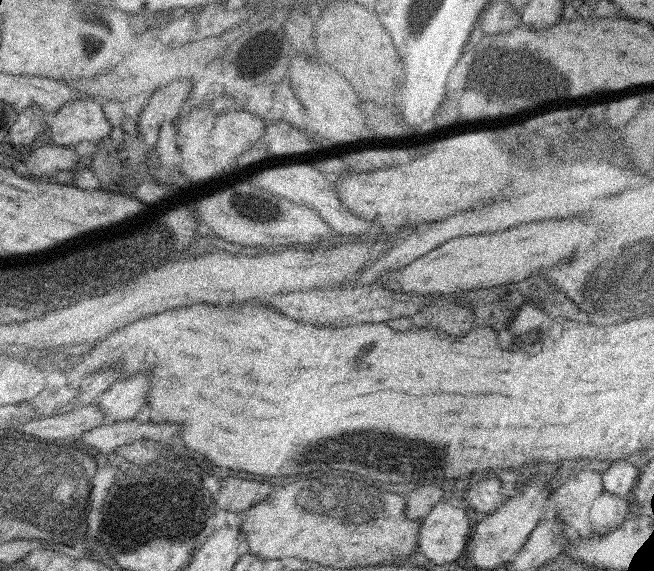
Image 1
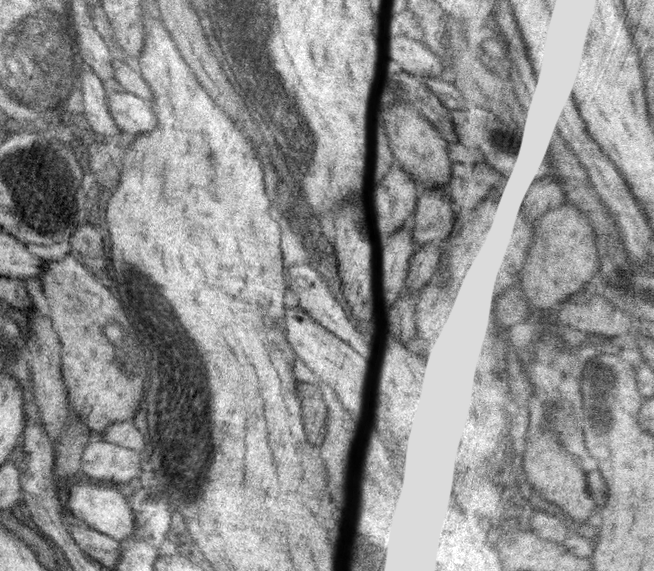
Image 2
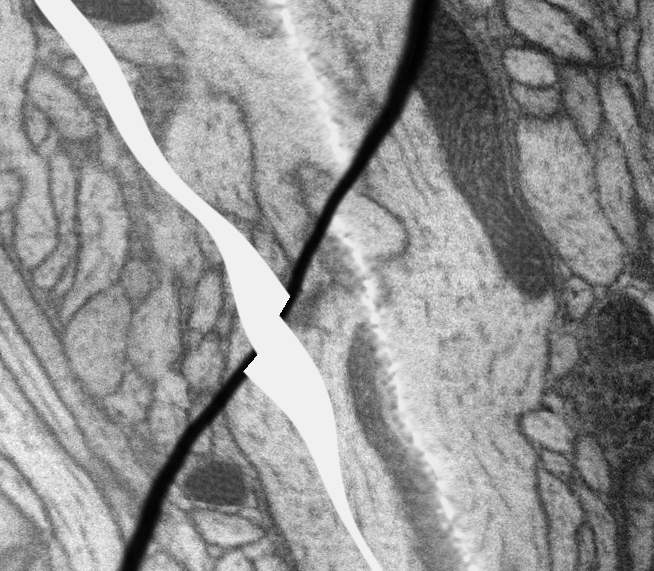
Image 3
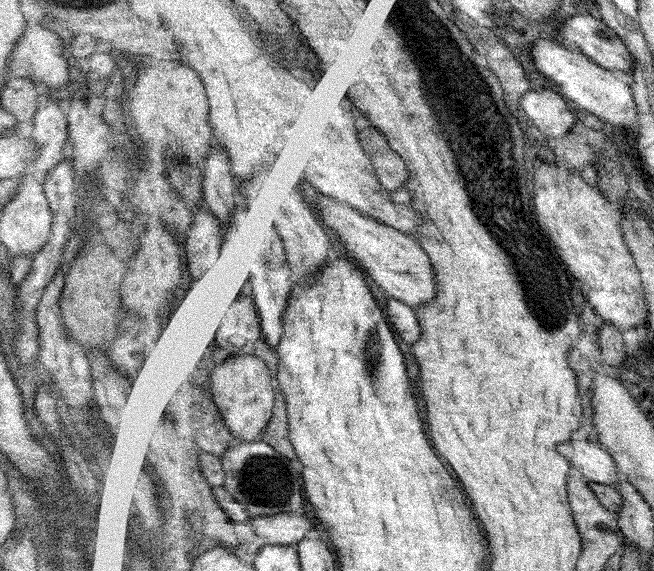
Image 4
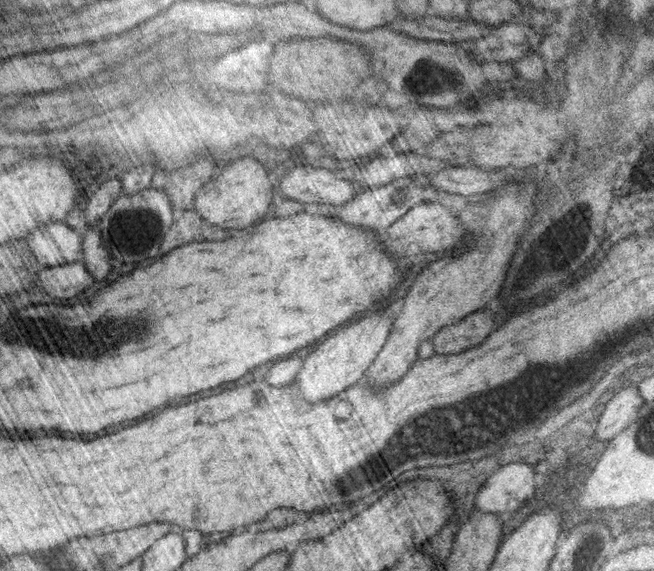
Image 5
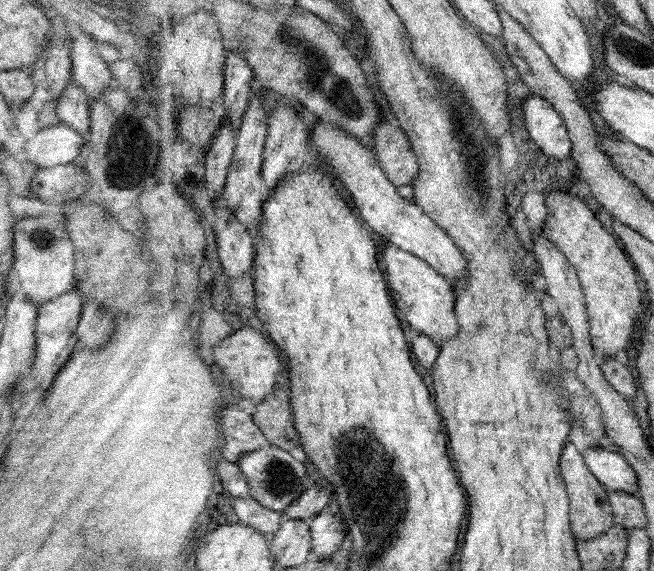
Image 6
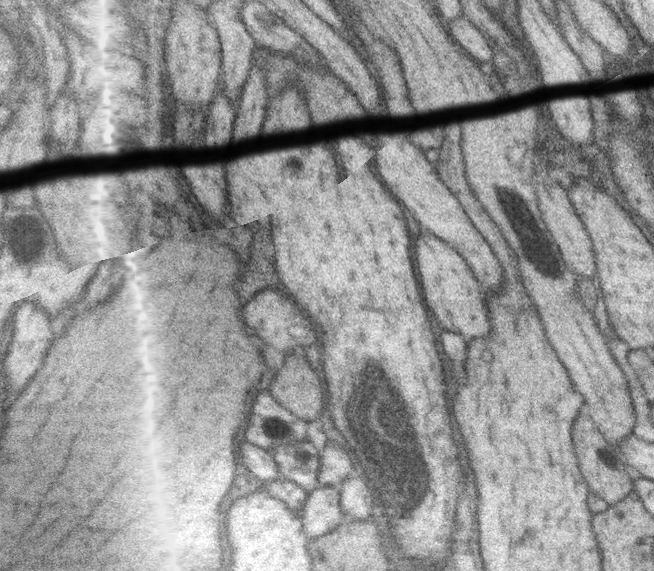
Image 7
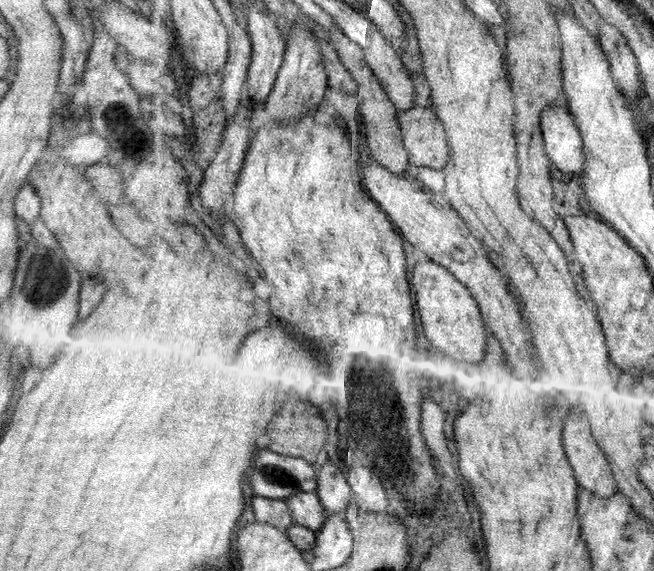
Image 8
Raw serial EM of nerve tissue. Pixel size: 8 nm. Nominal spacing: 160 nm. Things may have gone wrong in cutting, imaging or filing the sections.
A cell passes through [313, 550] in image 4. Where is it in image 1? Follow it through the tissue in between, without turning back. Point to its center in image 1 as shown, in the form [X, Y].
[45, 162]

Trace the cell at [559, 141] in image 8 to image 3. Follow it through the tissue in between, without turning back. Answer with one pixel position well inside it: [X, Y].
[530, 66]

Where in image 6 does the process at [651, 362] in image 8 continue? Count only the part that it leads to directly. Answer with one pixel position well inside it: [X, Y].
[615, 305]

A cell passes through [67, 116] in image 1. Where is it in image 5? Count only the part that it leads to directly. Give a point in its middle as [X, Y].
[54, 245]

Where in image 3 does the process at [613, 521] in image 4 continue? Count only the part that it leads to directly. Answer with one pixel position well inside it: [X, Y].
[565, 512]

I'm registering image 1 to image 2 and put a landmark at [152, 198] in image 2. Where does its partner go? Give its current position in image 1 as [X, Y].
[194, 415]

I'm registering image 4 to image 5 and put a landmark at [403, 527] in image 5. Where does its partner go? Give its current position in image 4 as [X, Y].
[590, 228]

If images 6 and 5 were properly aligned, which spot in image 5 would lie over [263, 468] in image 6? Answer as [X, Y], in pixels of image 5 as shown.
[142, 230]

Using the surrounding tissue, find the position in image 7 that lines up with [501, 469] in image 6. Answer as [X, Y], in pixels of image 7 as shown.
[514, 446]

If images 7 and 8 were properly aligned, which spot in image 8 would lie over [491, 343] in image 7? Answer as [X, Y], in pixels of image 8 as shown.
[472, 347]

